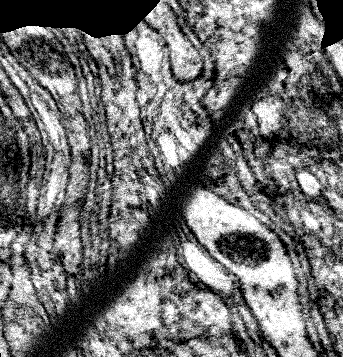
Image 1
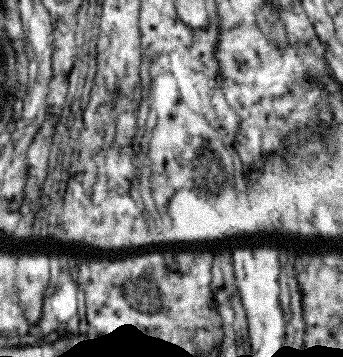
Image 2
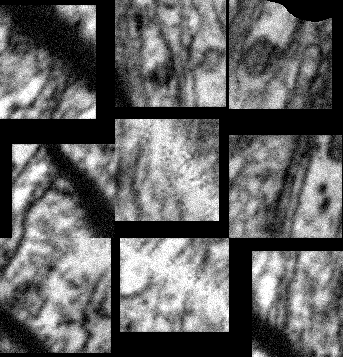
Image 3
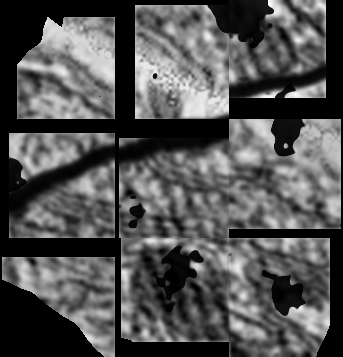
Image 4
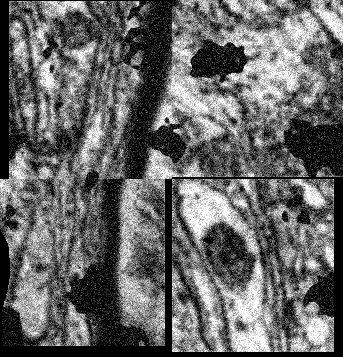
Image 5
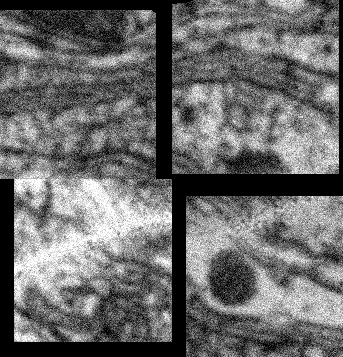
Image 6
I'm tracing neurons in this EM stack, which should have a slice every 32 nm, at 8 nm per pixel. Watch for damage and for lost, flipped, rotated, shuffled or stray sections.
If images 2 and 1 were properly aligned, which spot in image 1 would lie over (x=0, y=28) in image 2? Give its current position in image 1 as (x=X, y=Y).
(x=8, y=112)

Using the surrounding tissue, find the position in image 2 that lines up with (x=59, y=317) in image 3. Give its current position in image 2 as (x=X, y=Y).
(x=241, y=28)

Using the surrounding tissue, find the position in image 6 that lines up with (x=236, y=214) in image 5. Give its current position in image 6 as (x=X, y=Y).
(x=197, y=287)

